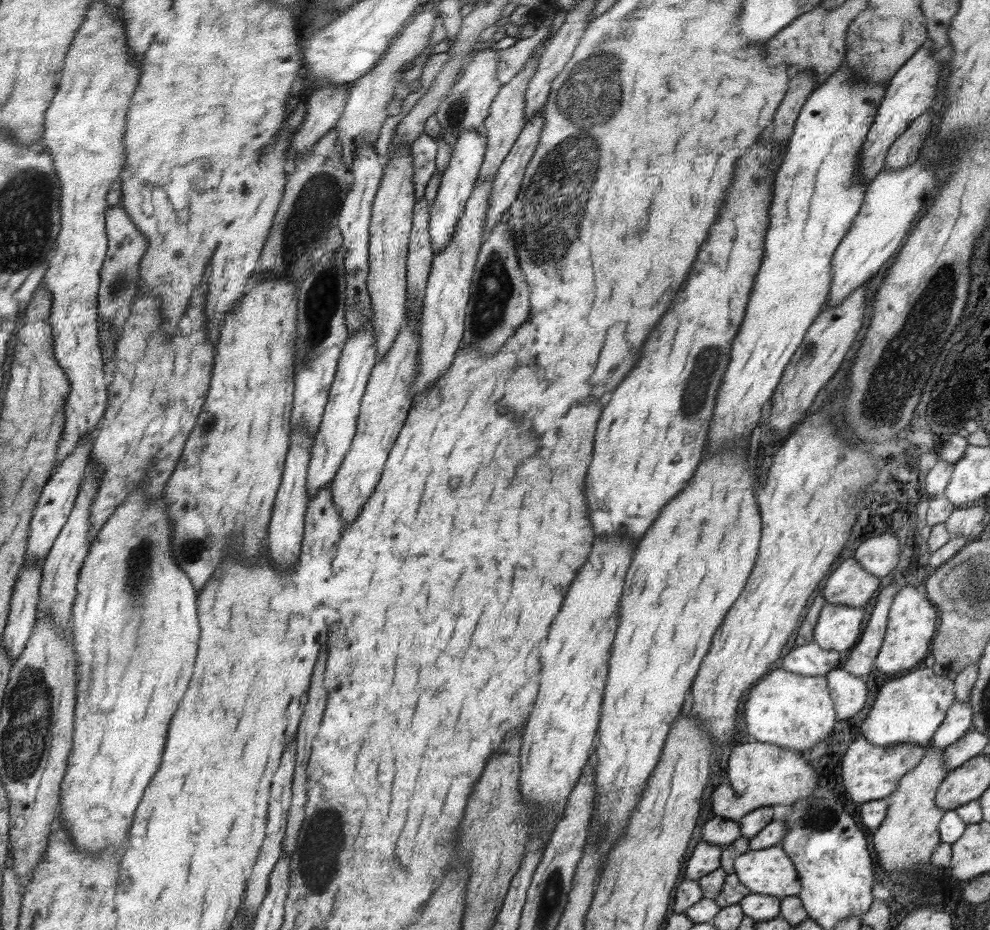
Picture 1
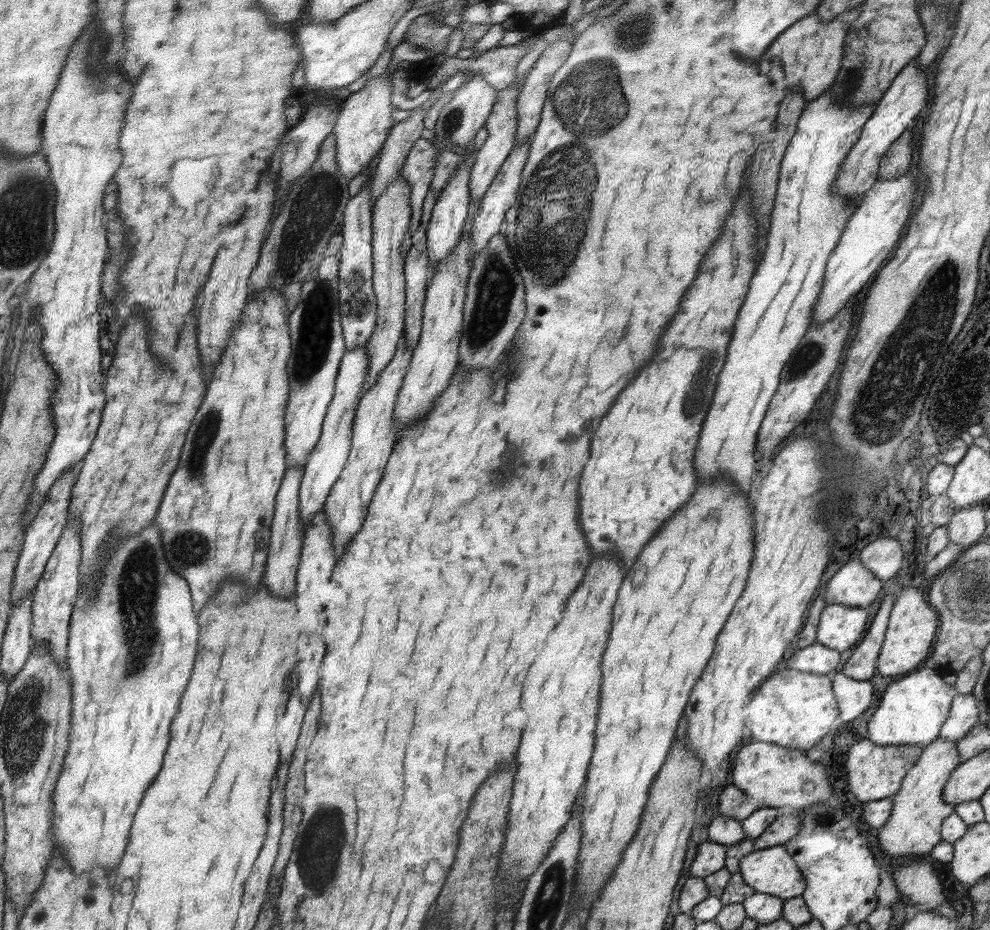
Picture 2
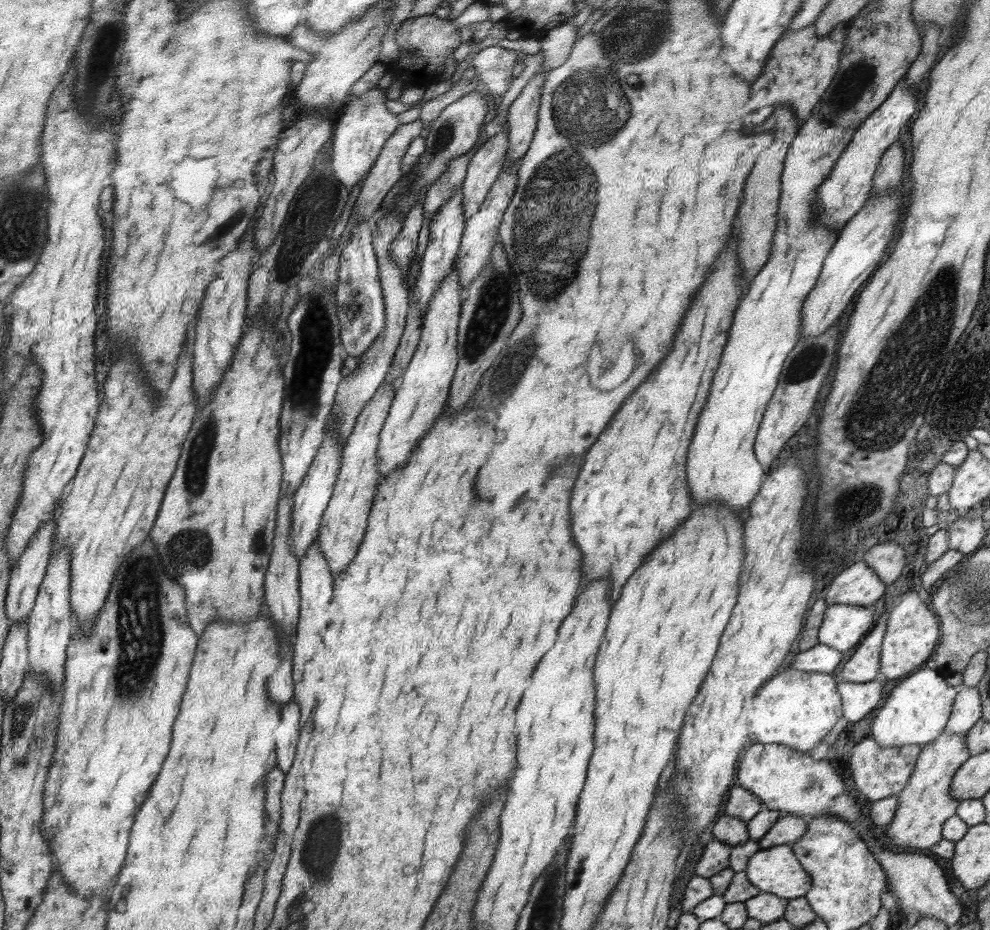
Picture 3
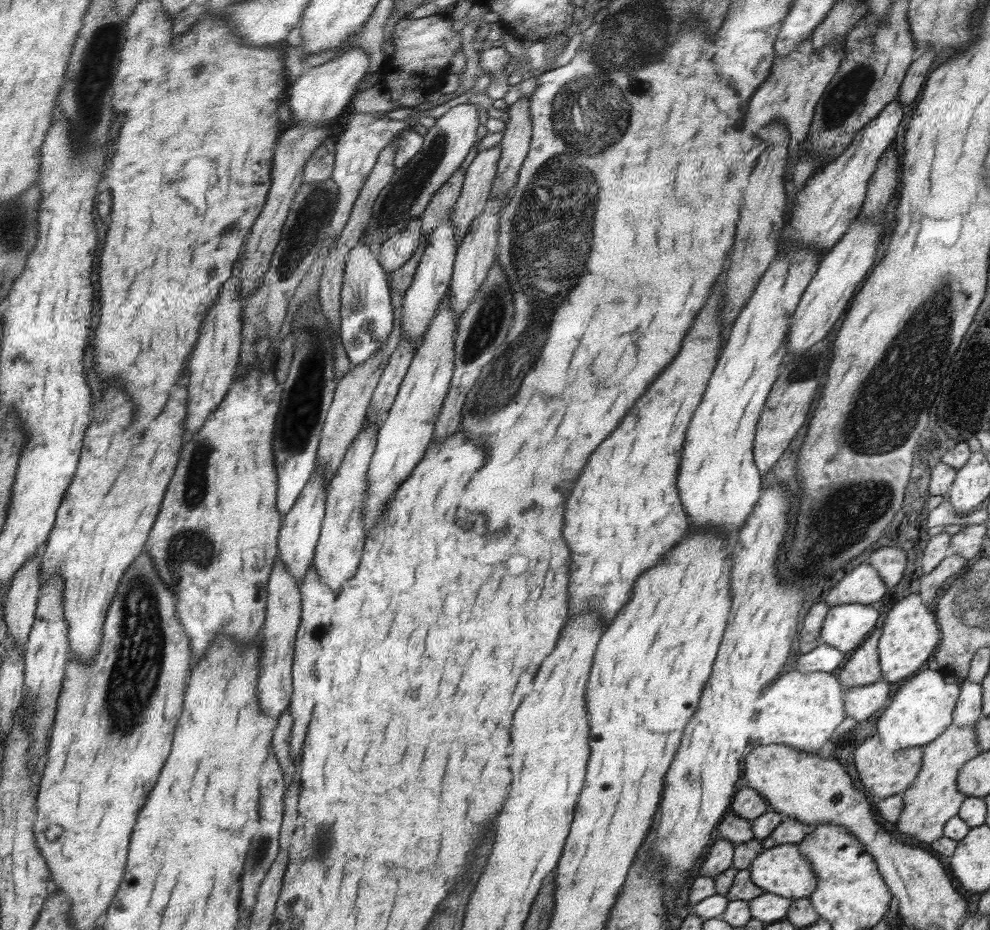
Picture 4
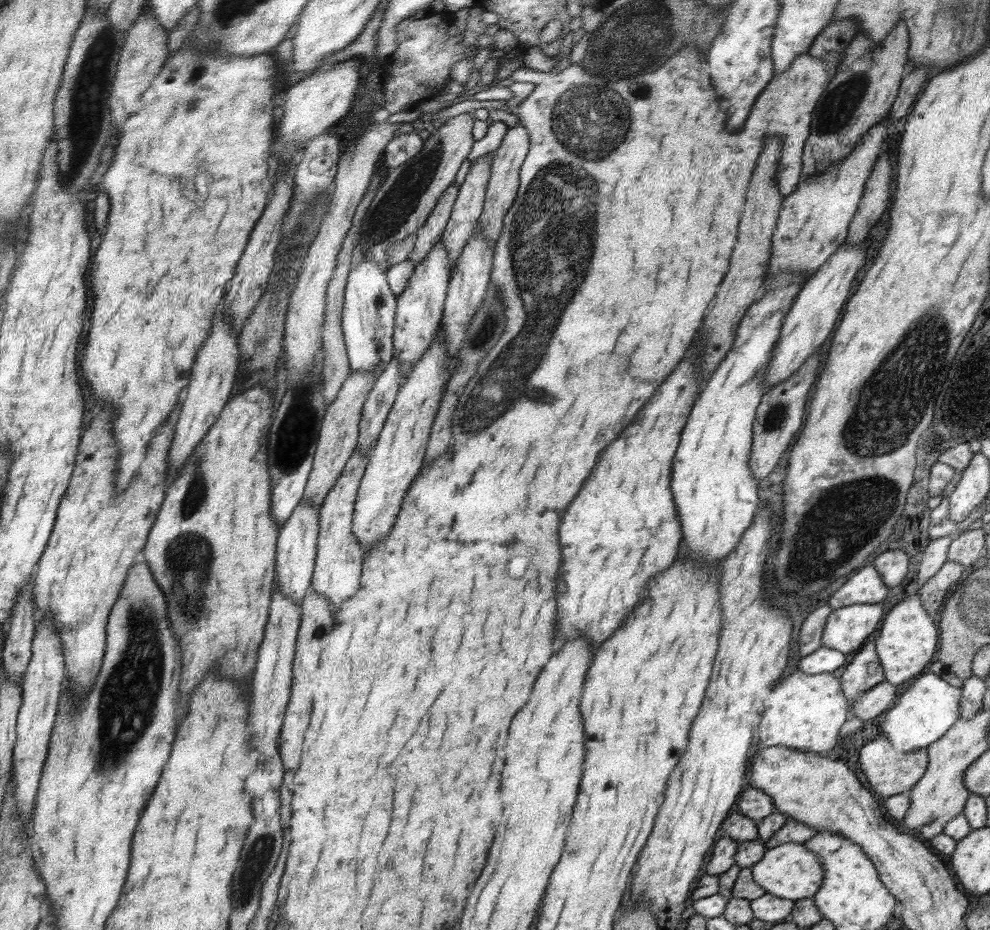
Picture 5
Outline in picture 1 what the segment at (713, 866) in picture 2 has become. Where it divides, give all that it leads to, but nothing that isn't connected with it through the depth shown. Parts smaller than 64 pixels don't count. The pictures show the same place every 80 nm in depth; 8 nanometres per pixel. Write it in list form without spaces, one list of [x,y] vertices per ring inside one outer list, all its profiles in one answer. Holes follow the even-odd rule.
[[[700,841],[686,858],[686,879],[698,880],[721,868],[722,849],[718,845]]]

